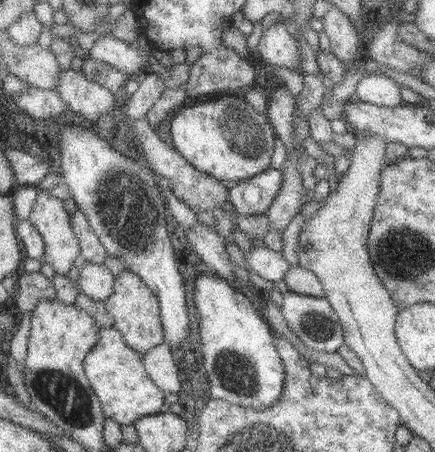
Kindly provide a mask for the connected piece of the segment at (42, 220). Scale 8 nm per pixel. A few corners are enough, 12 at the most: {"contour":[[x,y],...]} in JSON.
{"contour":[[42,190],[31,220],[43,260],[55,273],[74,267],[80,247],[62,202]]}

